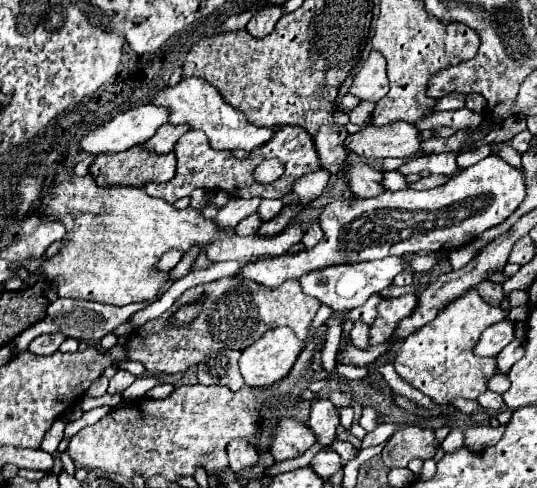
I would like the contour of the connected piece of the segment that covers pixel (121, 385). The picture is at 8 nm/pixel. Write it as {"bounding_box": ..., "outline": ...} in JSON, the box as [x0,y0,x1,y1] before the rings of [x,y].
{"bounding_box":[108,370,138,394],"outline":[[[118,370],[114,374],[114,378],[110,380],[110,386],[108,386],[108,394],[118,394],[118,392],[124,392],[138,376],[134,376],[132,372],[128,370]]]}

